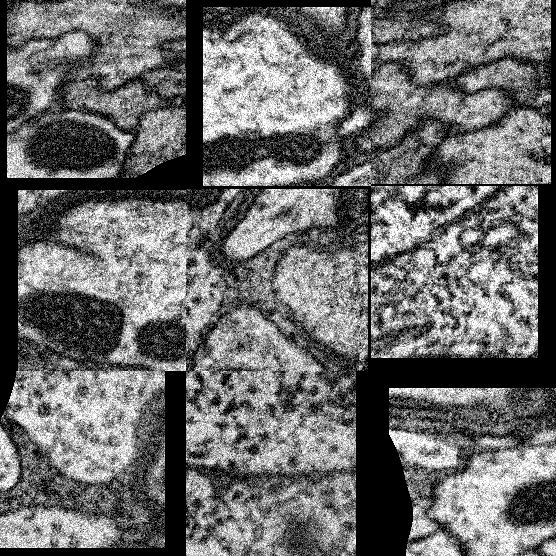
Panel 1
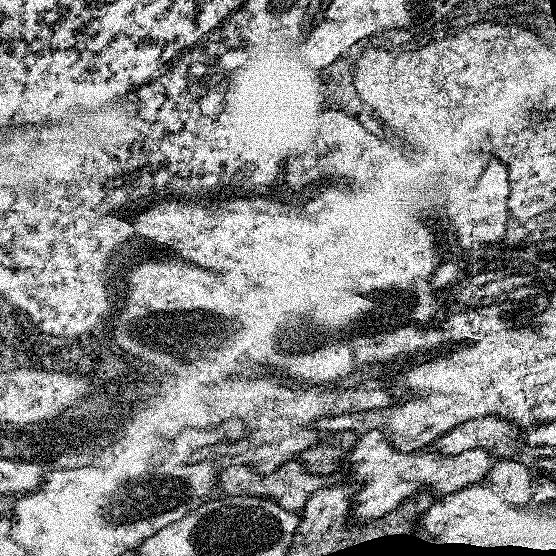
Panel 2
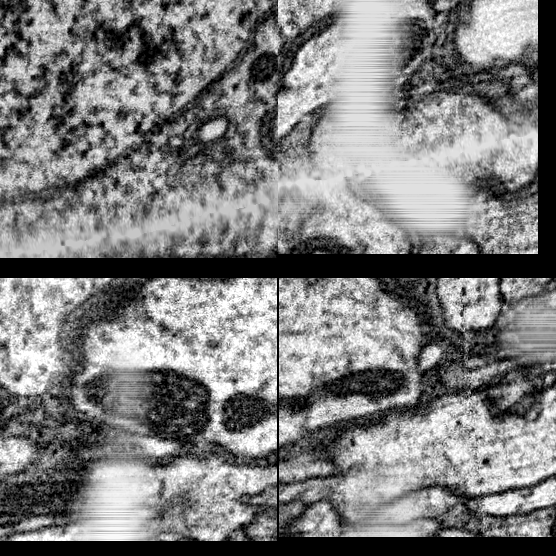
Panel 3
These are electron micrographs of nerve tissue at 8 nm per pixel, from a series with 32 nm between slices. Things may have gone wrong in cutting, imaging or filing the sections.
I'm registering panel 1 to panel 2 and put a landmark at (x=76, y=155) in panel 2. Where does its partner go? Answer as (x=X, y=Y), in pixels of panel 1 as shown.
(x=345, y=511)

